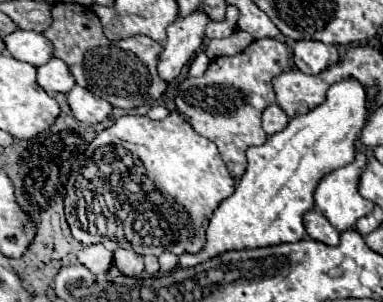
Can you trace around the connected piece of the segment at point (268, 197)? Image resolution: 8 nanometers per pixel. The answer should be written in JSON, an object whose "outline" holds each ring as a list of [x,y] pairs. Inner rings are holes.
{"outline":[[[345,78],[341,82],[335,82],[327,90],[327,98],[323,104],[313,108],[311,112],[303,116],[295,116],[287,122],[287,126],[267,138],[265,144],[261,146],[249,146],[247,148],[247,170],[241,176],[237,190],[225,198],[217,210],[213,212],[209,226],[207,226],[207,242],[201,252],[197,254],[181,254],[179,256],[179,266],[181,268],[191,268],[197,266],[205,260],[211,260],[223,252],[229,250],[245,250],[245,248],[261,248],[261,246],[275,246],[283,242],[299,242],[305,236],[305,226],[303,226],[303,214],[309,212],[315,206],[313,192],[323,176],[329,172],[347,166],[355,160],[355,140],[357,134],[361,132],[363,124],[367,118],[367,94],[365,88],[359,80],[355,78]]]}

